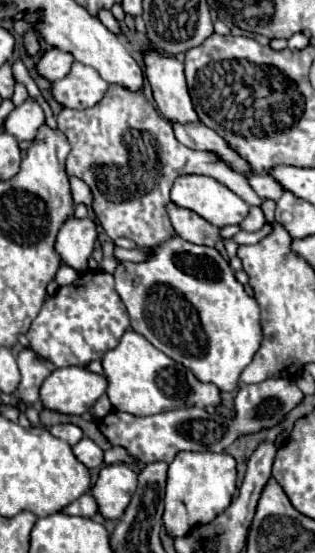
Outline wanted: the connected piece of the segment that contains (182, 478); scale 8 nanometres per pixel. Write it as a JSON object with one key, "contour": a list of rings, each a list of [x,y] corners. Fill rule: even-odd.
{"contour":[[[179,451],[167,471],[163,523],[173,537],[187,535],[191,527],[213,521],[223,513],[237,489],[237,463],[229,453]]]}

